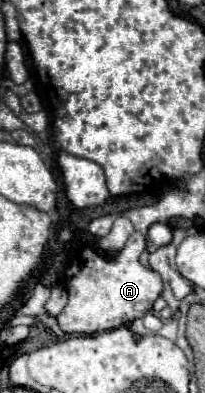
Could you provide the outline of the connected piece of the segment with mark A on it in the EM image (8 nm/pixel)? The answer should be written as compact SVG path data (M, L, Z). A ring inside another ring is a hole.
M135 231L125 247L119 251L117 259L109 259L93 249L83 251L83 259L75 259L67 271L67 293L69 303L59 315L59 325L65 333L91 335L97 331L107 331L131 323L151 311L155 299L163 291L163 281L157 271L143 267L139 255L145 249L145 235Z

